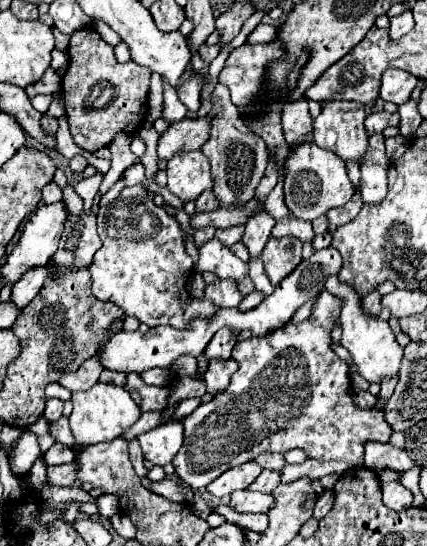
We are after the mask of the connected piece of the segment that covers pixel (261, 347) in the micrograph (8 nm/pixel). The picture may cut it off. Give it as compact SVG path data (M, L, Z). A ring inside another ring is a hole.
M322 292L310 312L310 318L300 324L286 324L276 332L260 338L248 338L234 346L232 358L238 362L238 370L230 380L230 386L214 396L210 402L200 404L192 414L188 414L184 424L184 444L174 456L172 464L176 476L192 488L208 486L222 472L232 466L240 466L256 458L262 452L288 452L292 448L302 448L308 458L322 462L348 462L356 466L364 458L364 446L368 442L390 442L392 426L384 420L384 412L376 408L358 408L352 400L348 366L334 354L330 332L338 324L342 300L330 292Z

